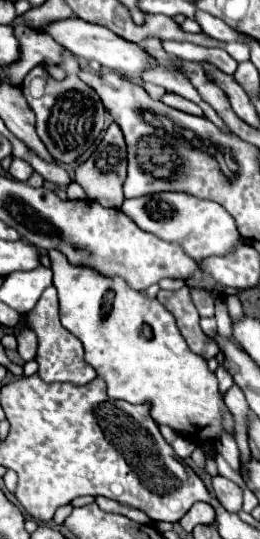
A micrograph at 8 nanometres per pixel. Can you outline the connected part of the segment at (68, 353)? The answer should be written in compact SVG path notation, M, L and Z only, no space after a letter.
M48 287L42 297L38 299L36 307L30 313L28 325L36 331L38 335L38 351L36 351L36 363L38 363L38 375L52 383L52 381L68 381L74 385L86 385L96 377L96 371L92 365L86 363L84 359L84 347L78 337L74 337L70 331L66 331L60 325L58 319L58 293L54 287Z

